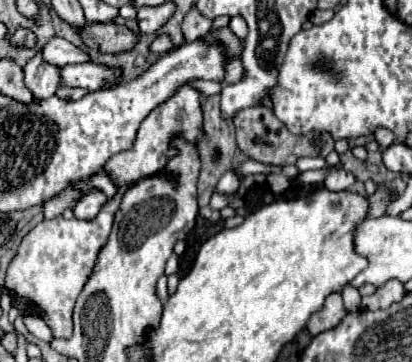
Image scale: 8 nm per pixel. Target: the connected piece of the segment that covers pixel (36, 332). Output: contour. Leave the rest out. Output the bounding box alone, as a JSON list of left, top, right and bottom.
[21,314,53,342]

